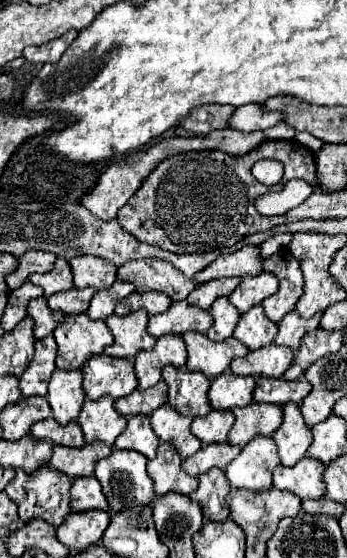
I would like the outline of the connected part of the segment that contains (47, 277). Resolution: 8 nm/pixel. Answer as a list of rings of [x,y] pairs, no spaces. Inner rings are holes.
[[[57,258],[55,268],[45,274],[33,274],[29,278],[35,286],[41,286],[45,296],[61,292],[61,290],[71,290],[73,288],[73,272],[69,268],[69,262],[65,258]]]

